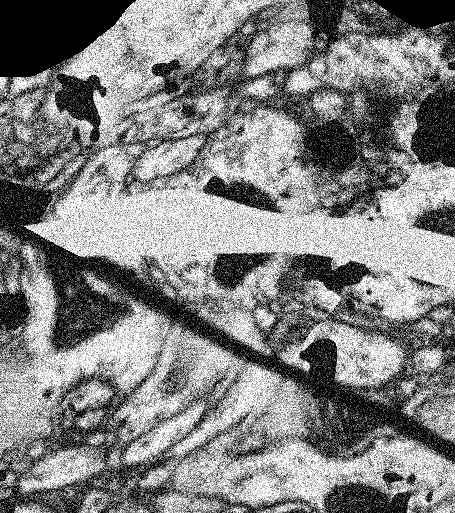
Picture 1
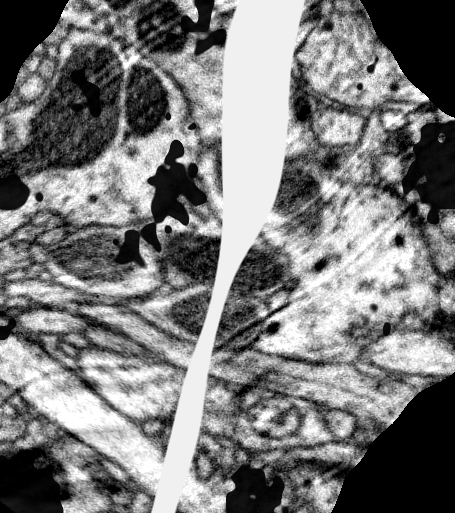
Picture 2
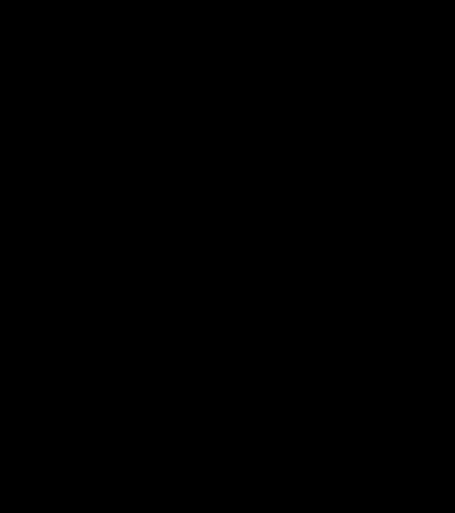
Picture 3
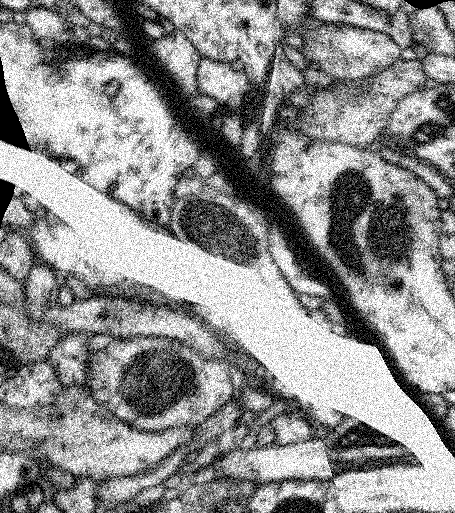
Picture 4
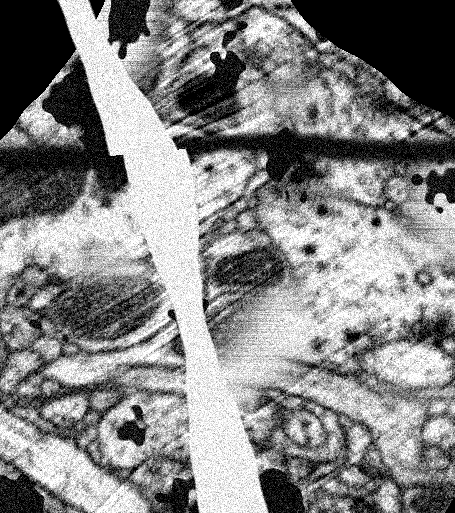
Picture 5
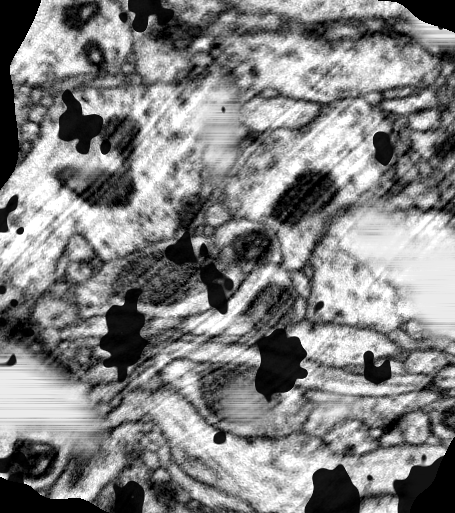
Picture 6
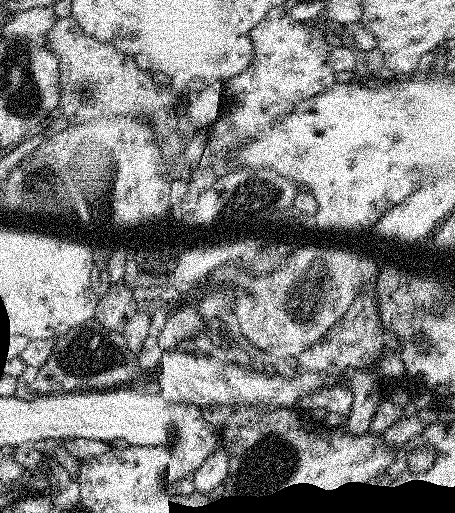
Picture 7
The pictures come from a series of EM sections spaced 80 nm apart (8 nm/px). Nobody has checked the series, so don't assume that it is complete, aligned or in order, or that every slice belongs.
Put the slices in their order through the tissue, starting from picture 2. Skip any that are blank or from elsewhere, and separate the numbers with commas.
2, 5, 7, 4, 6, 1

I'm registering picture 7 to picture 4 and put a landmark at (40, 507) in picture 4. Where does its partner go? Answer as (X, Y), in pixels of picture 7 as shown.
(403, 402)

